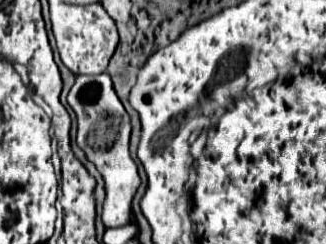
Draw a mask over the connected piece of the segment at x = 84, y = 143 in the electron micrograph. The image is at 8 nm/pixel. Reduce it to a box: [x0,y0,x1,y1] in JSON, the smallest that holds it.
[67,74,141,228]

